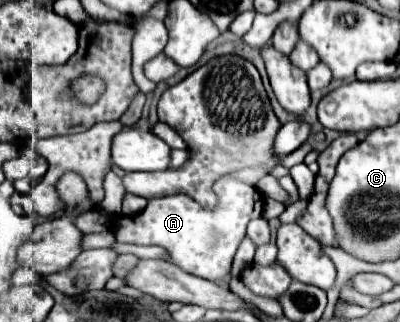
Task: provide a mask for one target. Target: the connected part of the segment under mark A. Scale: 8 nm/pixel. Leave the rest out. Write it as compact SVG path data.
M233 177L217 181L213 185L213 191L219 197L219 205L213 209L201 207L189 195L167 195L151 199L143 213L113 219L115 239L135 245L159 245L167 251L169 263L175 263L181 271L187 271L189 275L199 275L209 281L221 281L229 275L233 257L245 237L247 223L251 221L255 205L263 199L263 195L257 193L255 187Z

